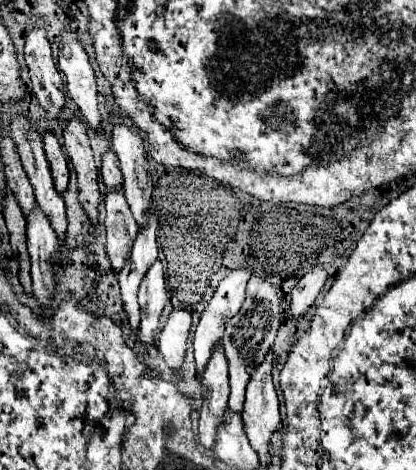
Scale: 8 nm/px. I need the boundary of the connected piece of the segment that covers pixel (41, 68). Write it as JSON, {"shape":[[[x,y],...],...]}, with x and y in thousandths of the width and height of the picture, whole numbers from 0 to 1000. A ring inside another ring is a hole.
{"shape":[[[77,64],[63,72],[58,128],[72,149],[82,204],[91,209],[96,226],[115,238],[115,247],[139,255],[144,238],[159,226],[159,191],[144,153],[130,140],[111,64]]]}

